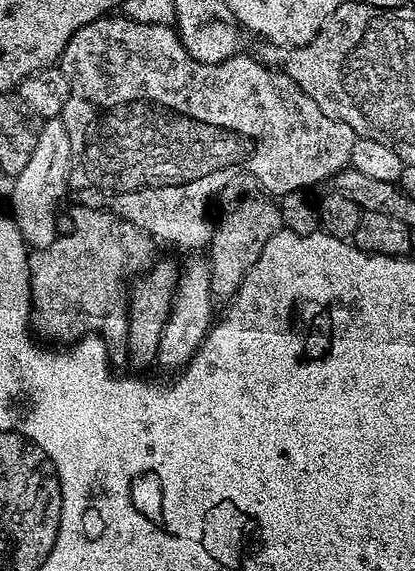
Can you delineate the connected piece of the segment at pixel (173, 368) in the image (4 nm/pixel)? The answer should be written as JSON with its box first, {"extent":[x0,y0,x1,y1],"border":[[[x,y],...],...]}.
{"extent":[157,257,213,374],"border":[[[204,257],[191,259],[178,273],[175,298],[171,302],[171,313],[167,316],[163,327],[163,337],[159,343],[157,357],[158,367],[168,368],[171,374],[186,368],[187,363],[195,357],[196,350],[203,344],[203,339],[211,330],[213,323],[211,284],[210,263]]]}

